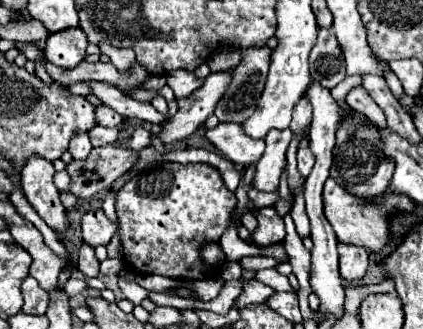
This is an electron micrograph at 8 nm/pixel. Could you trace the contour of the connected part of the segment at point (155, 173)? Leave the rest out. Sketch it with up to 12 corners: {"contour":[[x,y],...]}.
{"contour":[[164,162],[116,196],[128,270],[188,282],[236,204],[208,164]]}

